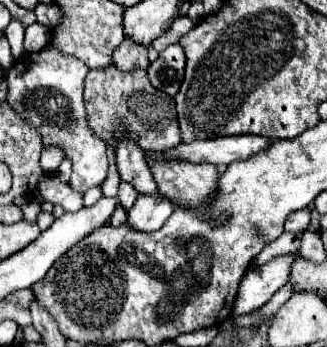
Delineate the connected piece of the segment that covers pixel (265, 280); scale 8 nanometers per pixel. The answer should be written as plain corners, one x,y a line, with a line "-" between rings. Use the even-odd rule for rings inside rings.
285,254
259,266
257,270
247,270
247,274
239,284
237,300
233,304
233,314
241,316
261,308
279,288
287,284
291,262
293,254

